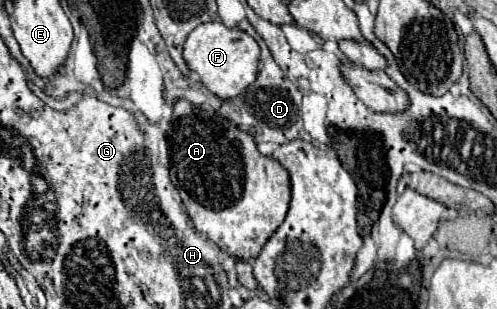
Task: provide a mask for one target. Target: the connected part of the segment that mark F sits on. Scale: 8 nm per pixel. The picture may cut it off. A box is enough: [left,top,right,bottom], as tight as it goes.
[183,21,259,99]

